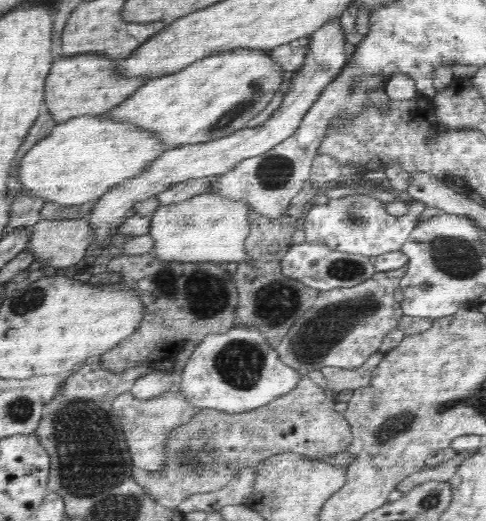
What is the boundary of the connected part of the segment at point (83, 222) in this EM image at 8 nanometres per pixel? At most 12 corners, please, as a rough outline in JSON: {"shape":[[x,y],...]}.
{"shape":[[86,217],[40,220],[27,251],[65,268],[91,252]]}

